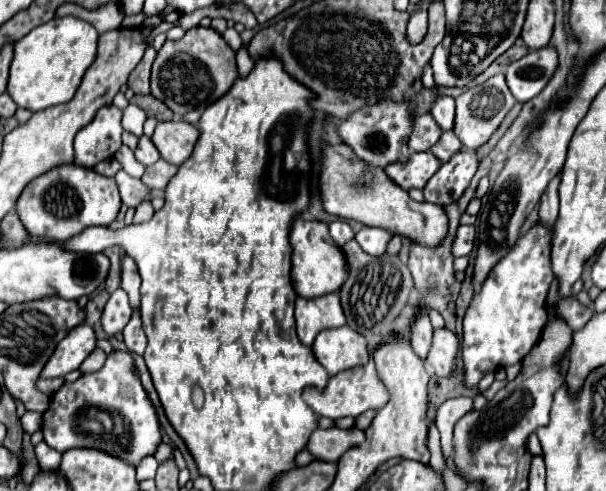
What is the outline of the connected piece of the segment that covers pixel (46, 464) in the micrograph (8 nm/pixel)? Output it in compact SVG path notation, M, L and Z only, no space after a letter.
M40 442L34 446L34 452L36 452L36 458L40 460L40 468L42 470L50 470L50 468L58 468L60 466L60 460L62 460L62 454L56 452L54 448L48 448L46 442Z

